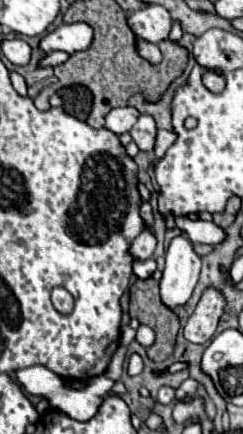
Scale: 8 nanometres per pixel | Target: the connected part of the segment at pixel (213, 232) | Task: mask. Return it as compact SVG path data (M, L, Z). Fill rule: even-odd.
M177 217L175 225L189 235L193 243L207 243L207 245L217 245L225 239L225 233L221 227L217 227L211 221L203 219L189 219L189 217Z

